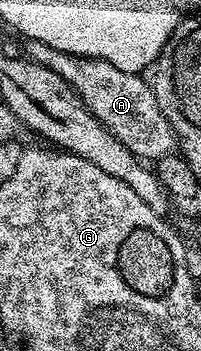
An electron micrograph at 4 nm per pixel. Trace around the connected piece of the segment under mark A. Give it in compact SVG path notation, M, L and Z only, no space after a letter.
M28 41L26 53L34 62L40 62L45 68L57 72L61 80L75 89L75 94L83 101L87 111L100 122L106 130L111 130L129 152L144 160L158 160L176 149L175 134L171 130L169 120L161 112L157 104L157 96L150 81L146 77L129 72L121 72L121 68L113 68L100 58L79 58L75 54L57 52L40 42Z

